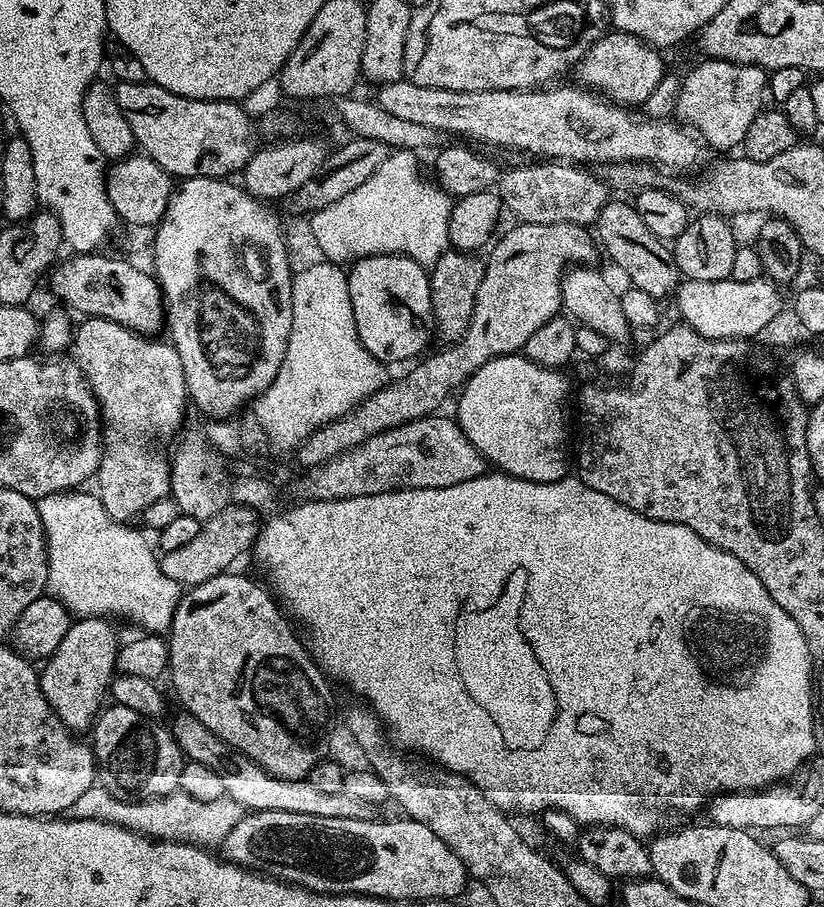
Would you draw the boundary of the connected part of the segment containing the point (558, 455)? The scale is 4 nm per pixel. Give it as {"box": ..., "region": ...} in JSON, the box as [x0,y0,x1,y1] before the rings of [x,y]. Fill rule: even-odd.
{"box":[454,353,570,483],"region":[[[512,353],[510,355],[494,356],[487,360],[481,367],[476,368],[471,376],[464,382],[459,393],[458,406],[454,416],[460,429],[466,434],[468,441],[479,450],[480,455],[483,456],[491,465],[496,464],[499,471],[507,475],[517,476],[520,479],[534,481],[536,483],[556,483],[559,480],[567,477],[568,462],[570,466],[570,454],[563,449],[566,444],[566,436],[570,434],[570,422],[566,420],[566,404],[570,394],[570,382],[562,374],[563,371],[559,369],[543,366],[531,359],[527,358],[521,353]]]}

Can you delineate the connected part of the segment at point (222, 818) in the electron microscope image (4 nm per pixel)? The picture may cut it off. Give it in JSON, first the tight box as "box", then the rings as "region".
{"box":[74,786,246,846],"region":[[[103,786],[88,788],[86,794],[78,798],[74,812],[83,820],[107,820],[109,824],[120,824],[131,832],[139,832],[145,836],[189,842],[198,846],[223,845],[226,834],[230,834],[230,830],[234,830],[234,826],[238,826],[238,822],[246,814],[245,808],[227,794],[214,802],[202,802],[177,790],[159,798],[135,800],[121,798]]]}

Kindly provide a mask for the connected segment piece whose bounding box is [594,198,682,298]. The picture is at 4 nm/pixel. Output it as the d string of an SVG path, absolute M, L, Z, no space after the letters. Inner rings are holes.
M612 198L602 206L594 225L595 239L603 251L604 248L608 251L609 258L632 279L629 280L631 287L641 288L654 297L664 298L664 295L668 291L671 293L682 280L676 259L672 257L671 247L650 234L646 222L638 218L635 203L628 201L627 204L624 200L627 199Z

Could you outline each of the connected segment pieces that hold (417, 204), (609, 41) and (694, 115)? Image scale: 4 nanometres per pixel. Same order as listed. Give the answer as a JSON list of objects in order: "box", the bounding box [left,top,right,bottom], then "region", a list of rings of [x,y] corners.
[{"box":[311,150,454,266],"region":[[[392,150],[388,157],[376,169],[374,174],[367,178],[356,190],[331,202],[324,209],[311,213],[312,240],[320,247],[325,261],[343,265],[344,260],[355,262],[361,257],[374,256],[380,253],[399,253],[408,256],[414,262],[423,266],[431,266],[449,247],[448,223],[454,203],[449,196],[435,183],[427,184],[420,177],[420,164],[416,161],[417,153],[412,150]]]},{"box":[574,30,666,106],"region":[[[608,30],[598,38],[598,42],[594,42],[590,46],[590,50],[586,50],[586,54],[574,69],[574,75],[580,79],[577,81],[583,87],[595,90],[615,103],[625,106],[640,106],[643,105],[646,98],[650,98],[650,94],[654,94],[658,82],[662,82],[662,78],[666,74],[664,60],[660,56],[663,55],[657,49],[645,40],[639,40],[634,34]]]},{"box":[675,58,769,149],"region":[[[711,58],[701,61],[688,73],[683,73],[675,115],[685,125],[695,129],[702,140],[704,135],[710,147],[739,149],[746,138],[746,130],[750,130],[750,122],[754,122],[754,118],[765,107],[769,73],[756,64],[735,64],[729,60]]]}]

